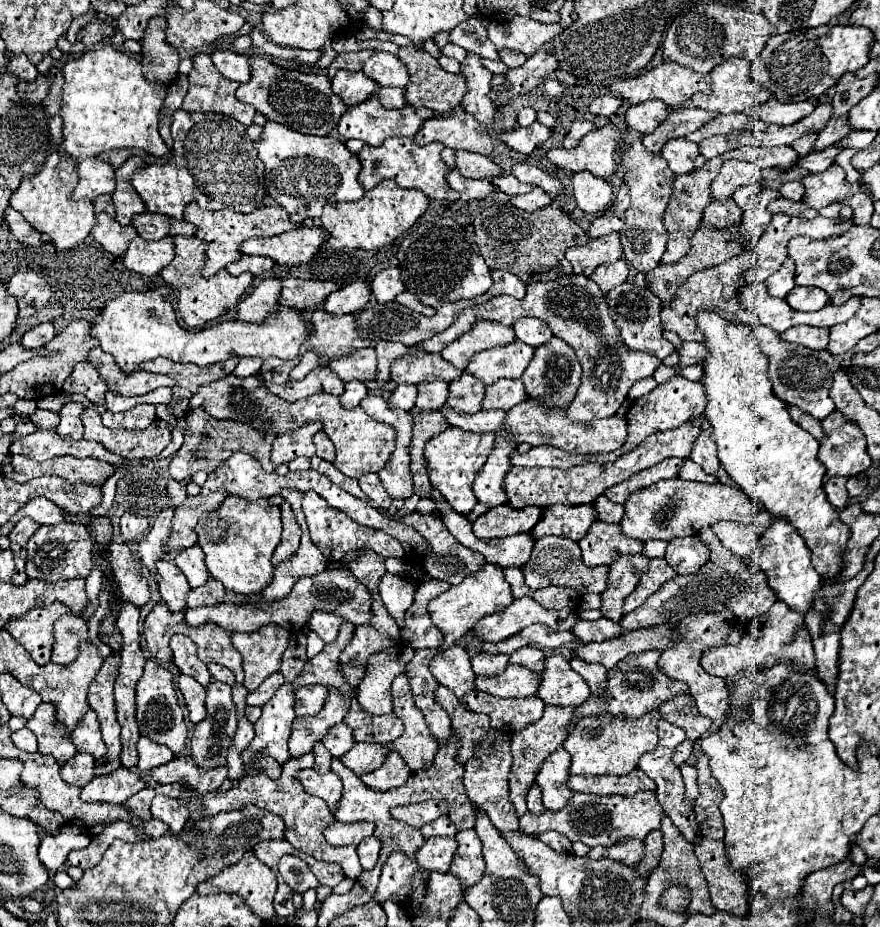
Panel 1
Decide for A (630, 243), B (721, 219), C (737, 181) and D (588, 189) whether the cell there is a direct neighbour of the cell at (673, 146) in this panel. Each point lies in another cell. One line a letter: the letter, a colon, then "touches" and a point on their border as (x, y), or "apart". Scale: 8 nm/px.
A: touches (667, 164)
B: apart
C: apart
D: apart

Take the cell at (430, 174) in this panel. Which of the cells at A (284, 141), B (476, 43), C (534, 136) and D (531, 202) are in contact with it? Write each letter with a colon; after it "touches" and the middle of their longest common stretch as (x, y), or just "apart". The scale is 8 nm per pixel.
A: touches (359, 173)
B: apart
C: apart
D: apart

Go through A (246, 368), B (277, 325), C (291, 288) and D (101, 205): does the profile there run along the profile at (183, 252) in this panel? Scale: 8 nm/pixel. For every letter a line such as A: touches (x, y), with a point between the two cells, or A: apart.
A: apart
B: touches (206, 326)
C: apart
D: apart

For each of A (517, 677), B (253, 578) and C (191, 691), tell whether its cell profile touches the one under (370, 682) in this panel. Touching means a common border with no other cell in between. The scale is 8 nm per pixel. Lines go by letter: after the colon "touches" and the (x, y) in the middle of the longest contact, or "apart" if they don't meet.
A: apart
B: apart
C: apart

